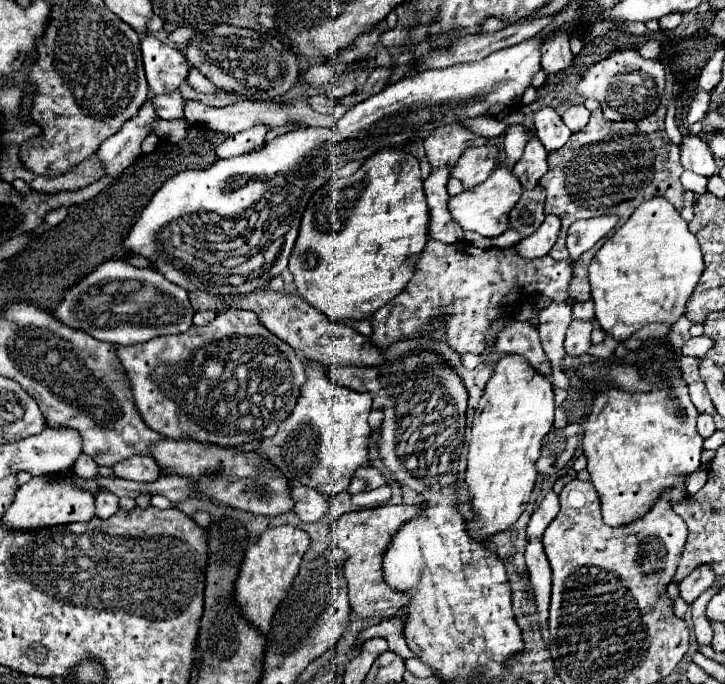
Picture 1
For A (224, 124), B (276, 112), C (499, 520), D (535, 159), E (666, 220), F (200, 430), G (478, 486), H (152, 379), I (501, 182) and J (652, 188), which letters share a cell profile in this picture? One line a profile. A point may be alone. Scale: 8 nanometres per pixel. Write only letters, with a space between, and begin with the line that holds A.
A B
C G
D
E
F H
I
J

